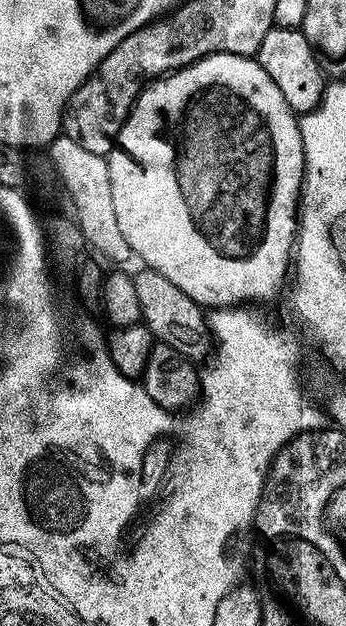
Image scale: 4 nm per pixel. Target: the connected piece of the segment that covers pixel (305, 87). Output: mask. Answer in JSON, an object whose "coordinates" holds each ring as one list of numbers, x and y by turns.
{"coordinates":[[276,26,270,28,255,59,263,66,263,70,267,70,267,74,271,74,271,80,275,86,279,86,279,94,283,94,287,106,291,106,295,114,304,114,320,106,325,96,327,76,322,61,300,30]]}

